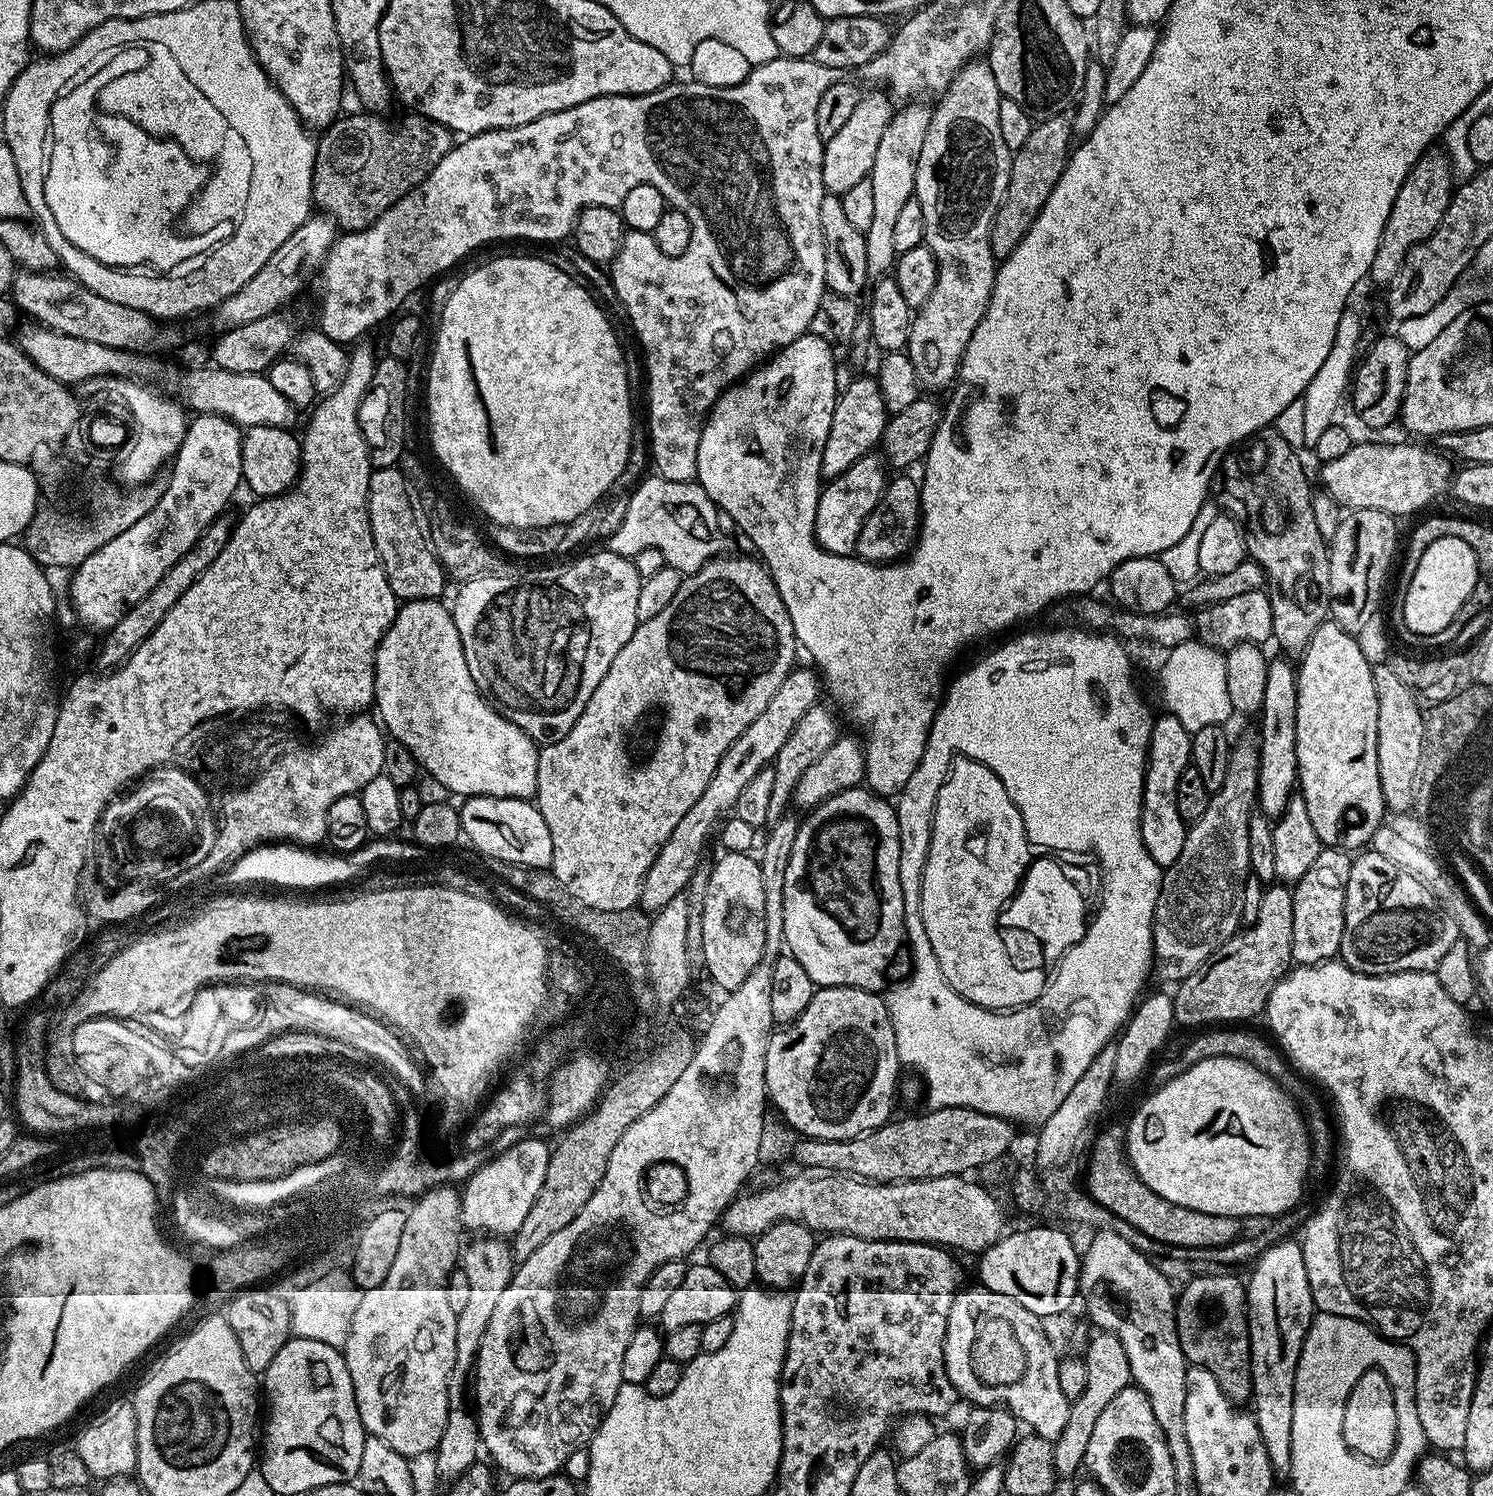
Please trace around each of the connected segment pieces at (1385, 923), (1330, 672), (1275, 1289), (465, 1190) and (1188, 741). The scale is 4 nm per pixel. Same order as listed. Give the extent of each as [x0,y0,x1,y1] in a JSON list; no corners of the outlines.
[[1339,850,1461,976],[1298,622,1386,854],[1246,1240,1314,1477],[460,1138,552,1238],[1140,715,1192,869]]

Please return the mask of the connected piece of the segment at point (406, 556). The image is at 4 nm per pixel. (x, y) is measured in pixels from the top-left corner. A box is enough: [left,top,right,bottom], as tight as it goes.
[368,467,446,601]

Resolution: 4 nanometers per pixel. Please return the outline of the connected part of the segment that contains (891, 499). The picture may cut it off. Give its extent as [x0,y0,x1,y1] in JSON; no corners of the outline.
[855,474,920,564]

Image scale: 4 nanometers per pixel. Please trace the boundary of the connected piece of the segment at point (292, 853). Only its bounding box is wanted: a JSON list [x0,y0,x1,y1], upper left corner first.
[220,842,358,888]

